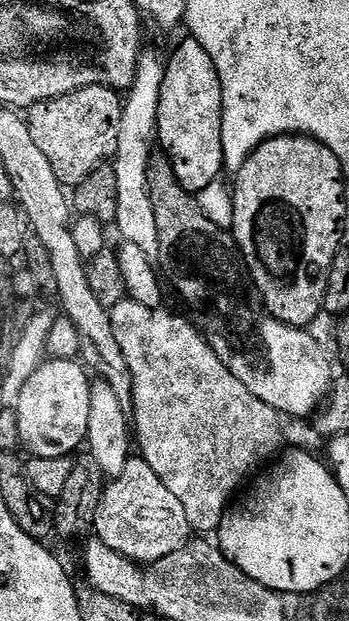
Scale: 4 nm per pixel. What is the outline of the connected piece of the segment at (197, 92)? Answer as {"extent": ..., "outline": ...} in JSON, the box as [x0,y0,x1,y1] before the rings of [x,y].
{"extent":[156,37,226,193],"outline":[[[184,37],[176,52],[167,56],[156,133],[159,146],[164,146],[163,154],[171,159],[174,173],[185,189],[197,193],[221,178],[220,170],[226,166],[222,153],[222,85],[210,53],[194,38]]]}

